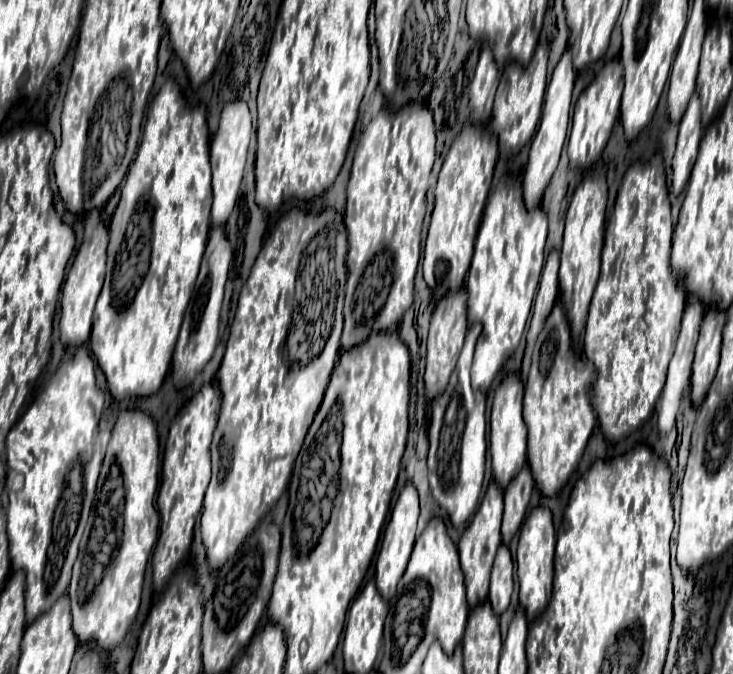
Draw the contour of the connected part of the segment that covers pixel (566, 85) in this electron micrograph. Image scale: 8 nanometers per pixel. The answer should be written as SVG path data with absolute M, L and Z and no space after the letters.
M564 51L558 65L552 71L550 83L546 87L544 93L544 107L542 107L542 117L540 117L540 125L538 131L532 139L530 145L530 153L528 153L528 165L526 165L526 175L524 175L524 203L526 207L538 207L542 201L542 193L558 165L560 153L562 153L562 145L566 139L566 129L568 129L568 113L570 113L570 99L572 99L572 87L574 87L574 67L570 61L570 53Z

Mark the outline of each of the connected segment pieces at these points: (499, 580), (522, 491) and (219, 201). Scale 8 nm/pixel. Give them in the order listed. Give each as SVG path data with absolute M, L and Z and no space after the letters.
M502 543L498 547L496 559L494 559L492 577L490 577L490 595L488 595L496 615L506 611L506 607L510 603L510 595L512 595L512 589L514 589L512 575L514 575L514 563L512 563L508 547Z
M524 465L520 473L504 489L504 519L502 519L504 543L510 543L512 535L518 531L520 523L524 521L532 487L534 487L534 479L532 479L530 467Z
M230 101L224 105L220 113L220 125L216 135L212 137L210 143L210 165L212 165L212 193L214 193L214 203L212 203L212 225L222 225L226 223L228 215L234 209L234 203L238 199L238 189L242 181L242 171L246 163L246 151L250 143L250 131L252 131L252 121L250 121L250 111L246 101Z

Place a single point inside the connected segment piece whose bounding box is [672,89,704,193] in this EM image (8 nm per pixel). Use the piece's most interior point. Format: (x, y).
(691, 129)

